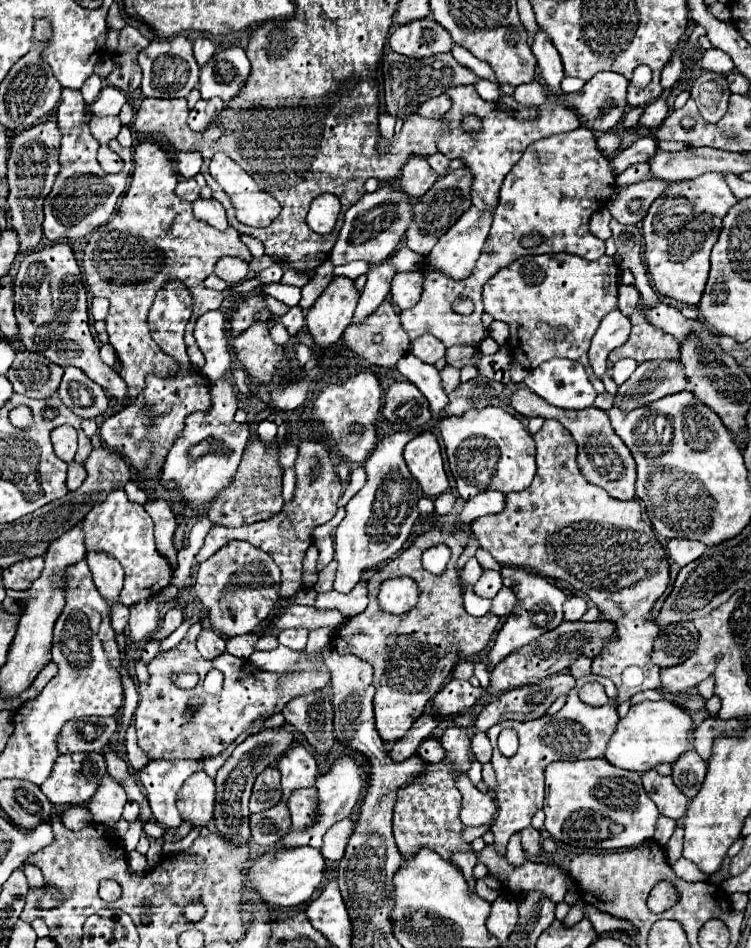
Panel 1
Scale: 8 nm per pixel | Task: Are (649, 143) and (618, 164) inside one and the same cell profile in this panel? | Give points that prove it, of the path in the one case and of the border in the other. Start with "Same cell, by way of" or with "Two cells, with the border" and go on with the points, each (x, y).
Same cell, by way of (623, 159)

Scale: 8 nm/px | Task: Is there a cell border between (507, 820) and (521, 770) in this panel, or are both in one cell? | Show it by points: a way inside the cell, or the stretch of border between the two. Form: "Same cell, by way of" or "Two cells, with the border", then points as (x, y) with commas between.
Same cell, by way of (520, 798)

